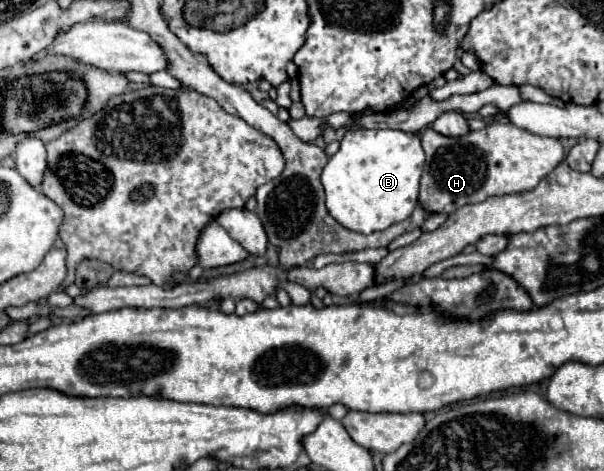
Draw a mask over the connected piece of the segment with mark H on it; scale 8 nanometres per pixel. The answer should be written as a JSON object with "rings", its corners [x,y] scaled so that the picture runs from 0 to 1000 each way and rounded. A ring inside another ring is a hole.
{"rings":[[[813,257],[803,274],[763,291],[737,291],[714,270],[697,282],[707,329],[694,435],[707,452],[750,452],[773,431],[796,431],[816,414],[843,414],[882,401],[932,338],[932,308],[916,291],[879,287],[846,261]]]}

